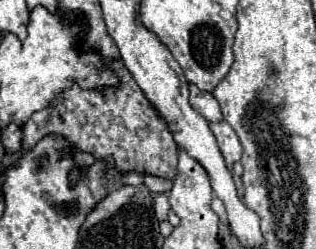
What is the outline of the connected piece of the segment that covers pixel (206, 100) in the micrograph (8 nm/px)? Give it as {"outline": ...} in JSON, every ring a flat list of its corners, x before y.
{"outline":[[191,84,189,102,195,108,195,112,201,114,207,122,221,122,223,120,223,114,221,114,221,108,219,108,219,102,215,100,215,96,195,88,195,84]]}

